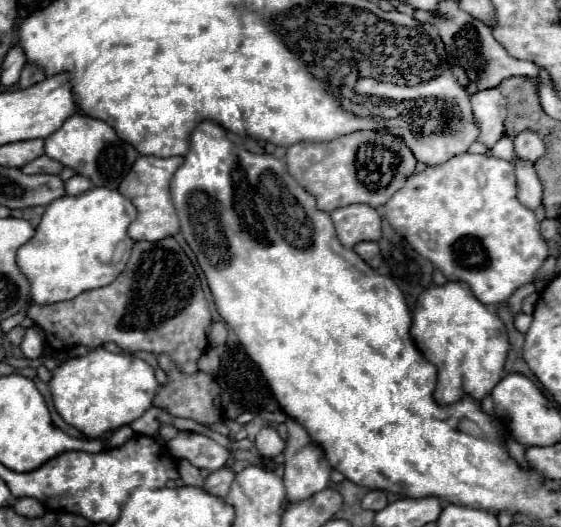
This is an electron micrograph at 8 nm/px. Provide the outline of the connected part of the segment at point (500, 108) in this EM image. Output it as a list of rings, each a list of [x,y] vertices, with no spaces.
[[[491,87],[483,91],[475,91],[471,103],[473,103],[473,113],[477,117],[477,123],[481,127],[479,141],[491,149],[505,133],[507,99],[501,93],[501,87]]]

